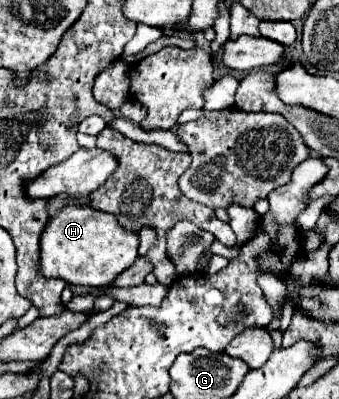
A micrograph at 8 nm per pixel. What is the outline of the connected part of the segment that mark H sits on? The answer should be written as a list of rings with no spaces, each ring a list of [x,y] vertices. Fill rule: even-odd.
[[[66,206],[56,216],[50,218],[46,224],[42,238],[40,238],[40,272],[46,278],[62,278],[68,284],[80,284],[80,286],[108,286],[112,280],[124,272],[132,262],[138,258],[138,246],[140,238],[138,234],[132,234],[132,230],[124,230],[120,222],[116,222],[114,214],[94,210],[92,206]]]

